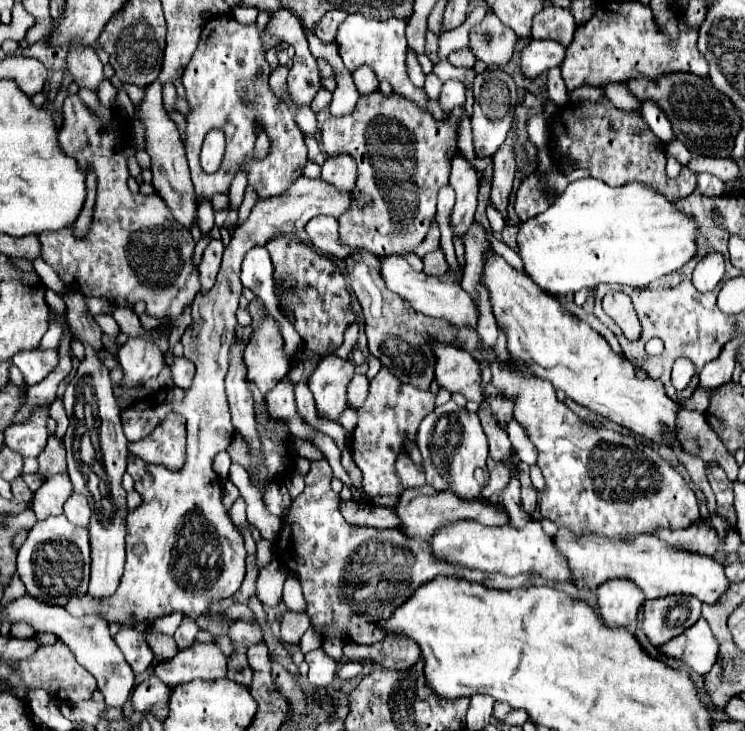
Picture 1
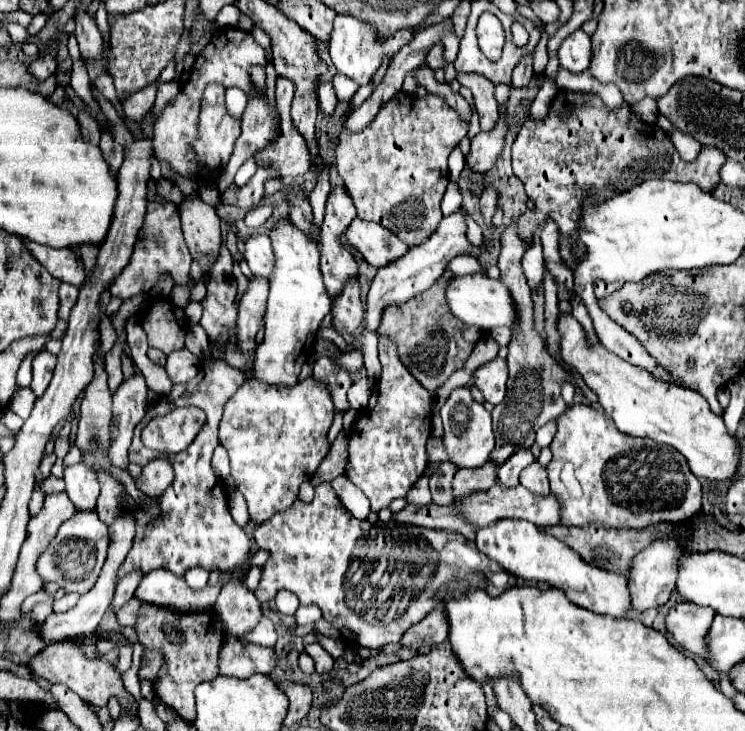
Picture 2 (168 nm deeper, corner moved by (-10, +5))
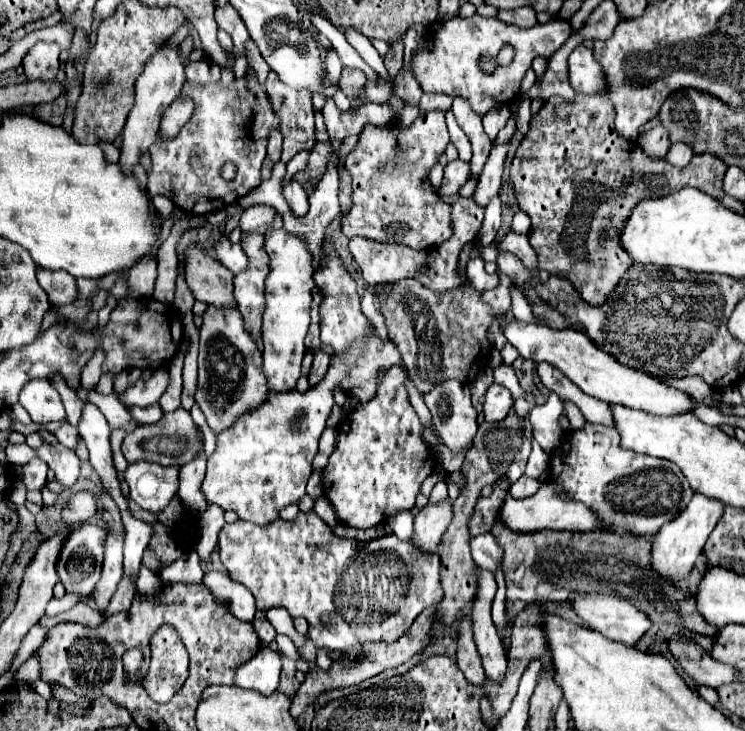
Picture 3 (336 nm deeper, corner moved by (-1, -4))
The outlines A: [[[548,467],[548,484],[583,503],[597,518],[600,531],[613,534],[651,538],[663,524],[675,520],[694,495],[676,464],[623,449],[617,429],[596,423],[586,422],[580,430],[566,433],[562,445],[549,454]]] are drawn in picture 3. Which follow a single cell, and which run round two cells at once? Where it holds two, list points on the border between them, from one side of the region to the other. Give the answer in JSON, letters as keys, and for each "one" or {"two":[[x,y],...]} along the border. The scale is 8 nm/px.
{"A":"one"}

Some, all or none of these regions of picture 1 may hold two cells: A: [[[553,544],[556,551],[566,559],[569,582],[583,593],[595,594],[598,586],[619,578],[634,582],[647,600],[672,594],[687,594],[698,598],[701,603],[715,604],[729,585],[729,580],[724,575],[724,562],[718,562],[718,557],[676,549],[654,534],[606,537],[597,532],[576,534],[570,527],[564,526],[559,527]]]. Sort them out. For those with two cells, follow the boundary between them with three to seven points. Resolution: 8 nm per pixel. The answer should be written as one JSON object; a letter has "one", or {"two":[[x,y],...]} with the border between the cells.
{"A":"one"}

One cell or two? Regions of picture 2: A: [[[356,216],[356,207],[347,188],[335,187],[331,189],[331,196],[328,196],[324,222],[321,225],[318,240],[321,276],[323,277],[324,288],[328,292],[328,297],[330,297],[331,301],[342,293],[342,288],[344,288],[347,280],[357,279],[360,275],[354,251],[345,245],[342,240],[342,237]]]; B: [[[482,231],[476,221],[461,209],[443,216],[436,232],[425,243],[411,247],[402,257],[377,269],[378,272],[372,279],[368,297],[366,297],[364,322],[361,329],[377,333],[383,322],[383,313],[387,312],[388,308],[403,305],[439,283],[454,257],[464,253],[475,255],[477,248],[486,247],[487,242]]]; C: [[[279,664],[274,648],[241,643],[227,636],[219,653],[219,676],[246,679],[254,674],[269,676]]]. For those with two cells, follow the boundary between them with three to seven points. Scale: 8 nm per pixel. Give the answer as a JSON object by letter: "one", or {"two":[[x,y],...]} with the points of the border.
{"A":"one","B":{"two":[[464,213],[467,240],[477,247]]},"C":"one"}

